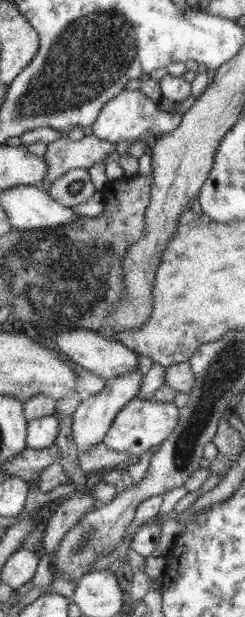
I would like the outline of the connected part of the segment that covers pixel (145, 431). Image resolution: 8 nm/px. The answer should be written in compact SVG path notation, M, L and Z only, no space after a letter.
M135 397L117 413L102 442L111 450L127 452L139 457L170 436L177 426L179 411L180 408L173 402L146 401Z

